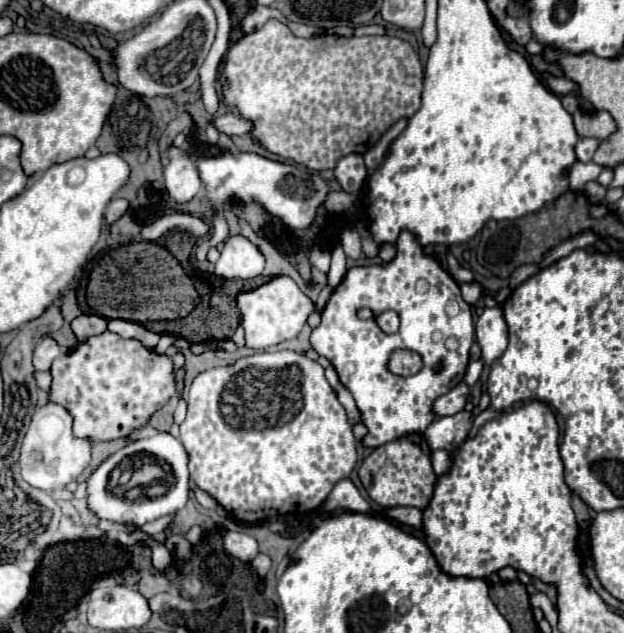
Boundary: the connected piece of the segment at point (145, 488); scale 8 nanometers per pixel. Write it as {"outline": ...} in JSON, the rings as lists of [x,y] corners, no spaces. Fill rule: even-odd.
{"outline":[[[156,433],[148,439],[128,443],[118,453],[110,455],[88,481],[90,509],[114,523],[144,525],[160,517],[184,509],[190,493],[188,453],[182,443],[170,433]],[[132,469],[132,471],[130,471]]]}

